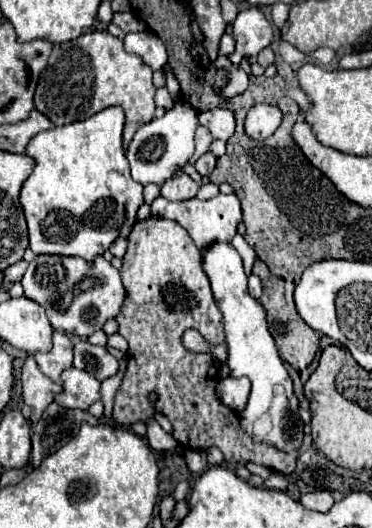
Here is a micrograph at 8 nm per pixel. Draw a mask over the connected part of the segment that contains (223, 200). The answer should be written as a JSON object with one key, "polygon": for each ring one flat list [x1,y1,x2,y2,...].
{"polygon":[[217,194,211,200,189,198,189,200,179,200,179,202,171,202,171,200,159,196,151,204,151,214,159,216,159,218,169,218,169,220,181,224,189,232,189,236,193,238,197,248,203,250,205,246,209,246,215,240,231,242,231,238,237,234,237,224,241,220,241,206,239,206,239,198,235,194]]}

